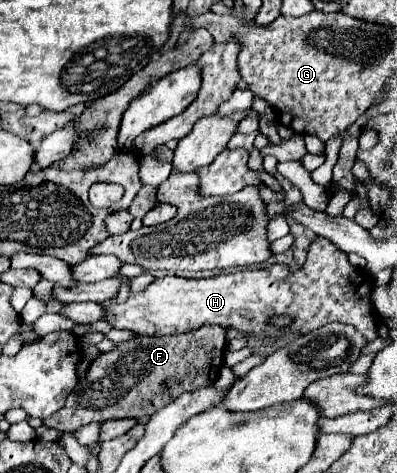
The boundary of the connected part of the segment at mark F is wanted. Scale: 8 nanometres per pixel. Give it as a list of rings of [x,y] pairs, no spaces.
[[[205,326],[197,328],[193,332],[177,334],[177,336],[141,336],[137,334],[129,342],[121,342],[115,346],[115,350],[101,354],[97,360],[91,362],[87,374],[83,380],[77,382],[73,392],[69,394],[65,408],[61,412],[49,416],[49,420],[43,420],[43,426],[55,428],[59,432],[75,432],[79,426],[85,426],[89,422],[101,422],[111,418],[143,418],[151,416],[153,412],[161,410],[165,404],[169,404],[173,398],[173,390],[165,390],[163,382],[169,378],[181,378],[183,380],[183,392],[191,392],[195,388],[203,388],[213,384],[217,380],[217,372],[223,366],[223,344],[225,344],[227,330],[221,326]]]

